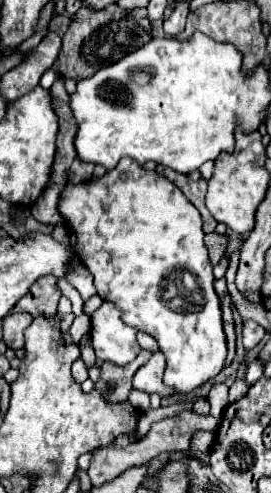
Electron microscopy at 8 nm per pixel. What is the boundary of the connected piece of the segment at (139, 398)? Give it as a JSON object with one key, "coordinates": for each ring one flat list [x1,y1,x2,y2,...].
{"coordinates":[[133,390,133,392,129,394,129,402,131,402,135,408,139,408,139,412,143,412,143,410,149,408,149,394]]}

